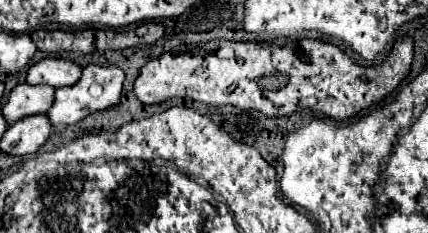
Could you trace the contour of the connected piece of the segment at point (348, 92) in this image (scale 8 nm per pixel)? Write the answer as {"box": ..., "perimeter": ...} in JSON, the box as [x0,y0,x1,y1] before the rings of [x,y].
{"box":[134,37,412,121],"perimeter":[[[408,37],[396,41],[386,63],[372,67],[358,67],[338,45],[320,39],[302,39],[284,47],[220,39],[214,51],[200,57],[164,53],[150,59],[140,69],[140,87],[134,87],[134,93],[146,105],[182,97],[210,105],[234,105],[266,117],[286,117],[302,111],[300,101],[316,99],[318,111],[330,115],[334,121],[344,121],[390,95],[410,73],[410,65],[412,41]]]}

